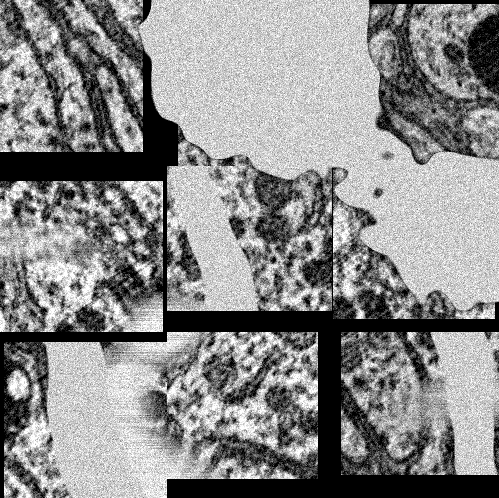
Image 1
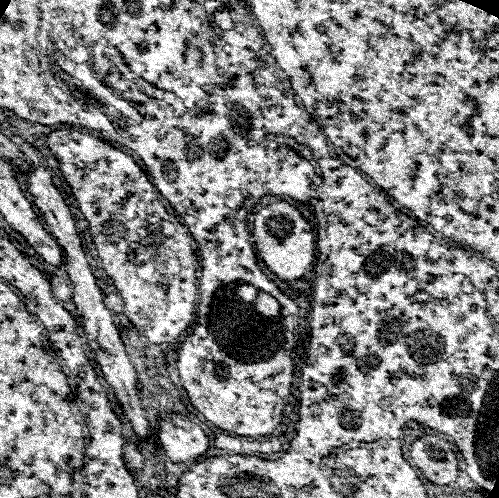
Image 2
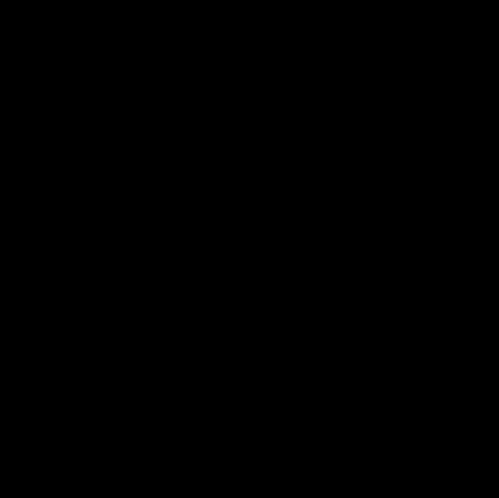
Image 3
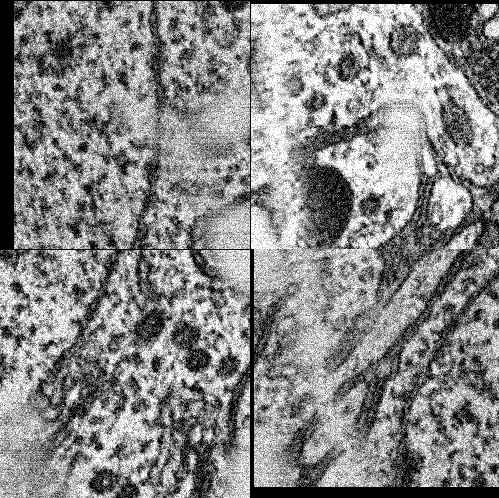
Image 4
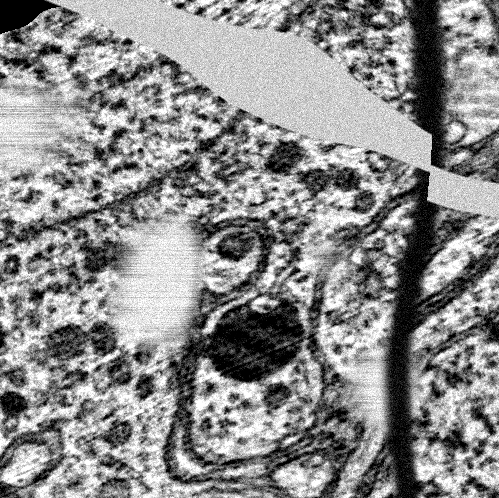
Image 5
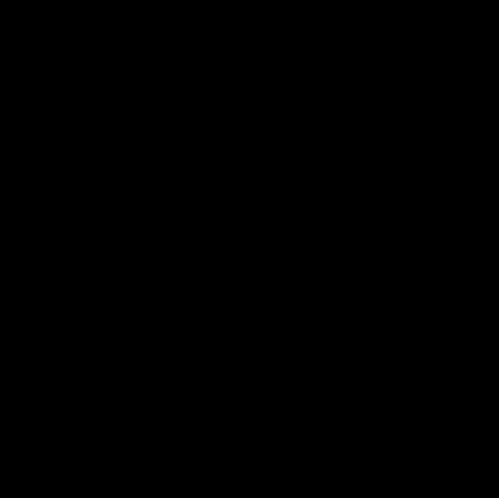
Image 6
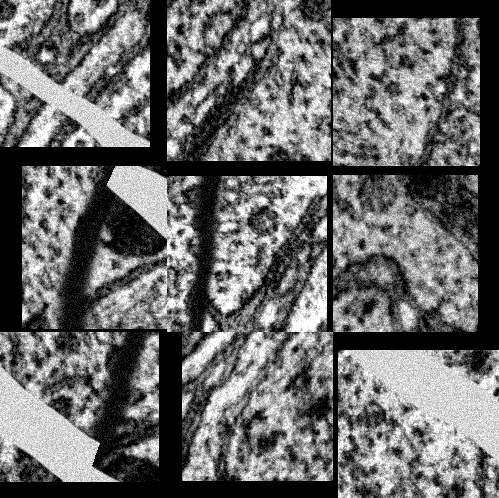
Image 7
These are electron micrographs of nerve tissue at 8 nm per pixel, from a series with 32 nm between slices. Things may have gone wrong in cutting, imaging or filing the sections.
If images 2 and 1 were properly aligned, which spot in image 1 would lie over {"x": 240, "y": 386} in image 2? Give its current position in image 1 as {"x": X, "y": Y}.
{"x": 448, "y": 30}

